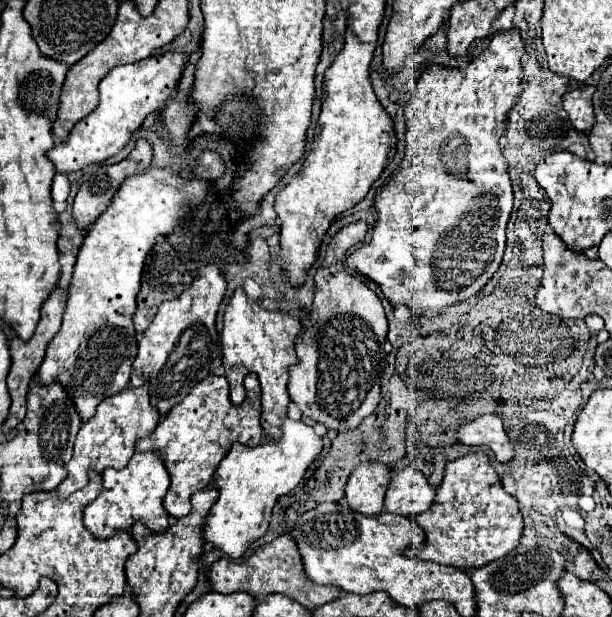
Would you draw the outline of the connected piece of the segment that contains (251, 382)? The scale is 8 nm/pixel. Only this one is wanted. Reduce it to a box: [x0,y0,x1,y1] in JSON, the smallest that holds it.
[136,373,262,517]

